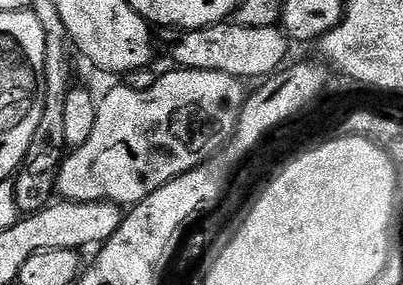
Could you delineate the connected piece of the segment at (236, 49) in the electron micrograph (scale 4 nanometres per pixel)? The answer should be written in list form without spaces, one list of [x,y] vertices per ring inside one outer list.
[[[233,21],[215,23],[212,27],[182,33],[175,29],[163,29],[157,35],[158,50],[164,51],[175,62],[172,64],[176,68],[189,71],[216,71],[240,81],[262,81],[276,74],[288,62],[287,46],[289,40],[279,27],[241,29],[241,25]]]

